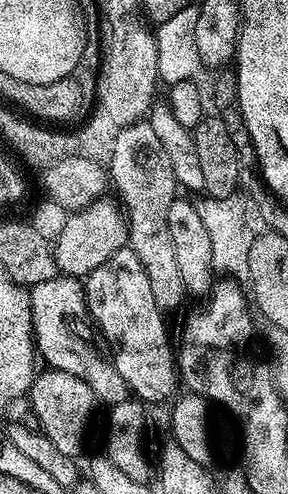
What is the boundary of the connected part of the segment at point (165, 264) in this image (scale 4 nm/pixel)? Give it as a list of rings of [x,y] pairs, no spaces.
[[[141,121],[121,126],[115,132],[110,170],[111,186],[112,183],[116,186],[121,199],[119,202],[126,212],[127,246],[131,247],[134,253],[138,253],[138,261],[142,261],[142,269],[146,269],[146,277],[150,277],[150,290],[154,292],[158,309],[171,313],[186,299],[170,238],[169,224],[170,205],[178,197],[178,184],[174,177],[174,165],[162,141],[158,139],[158,133],[154,133],[151,122]]]

